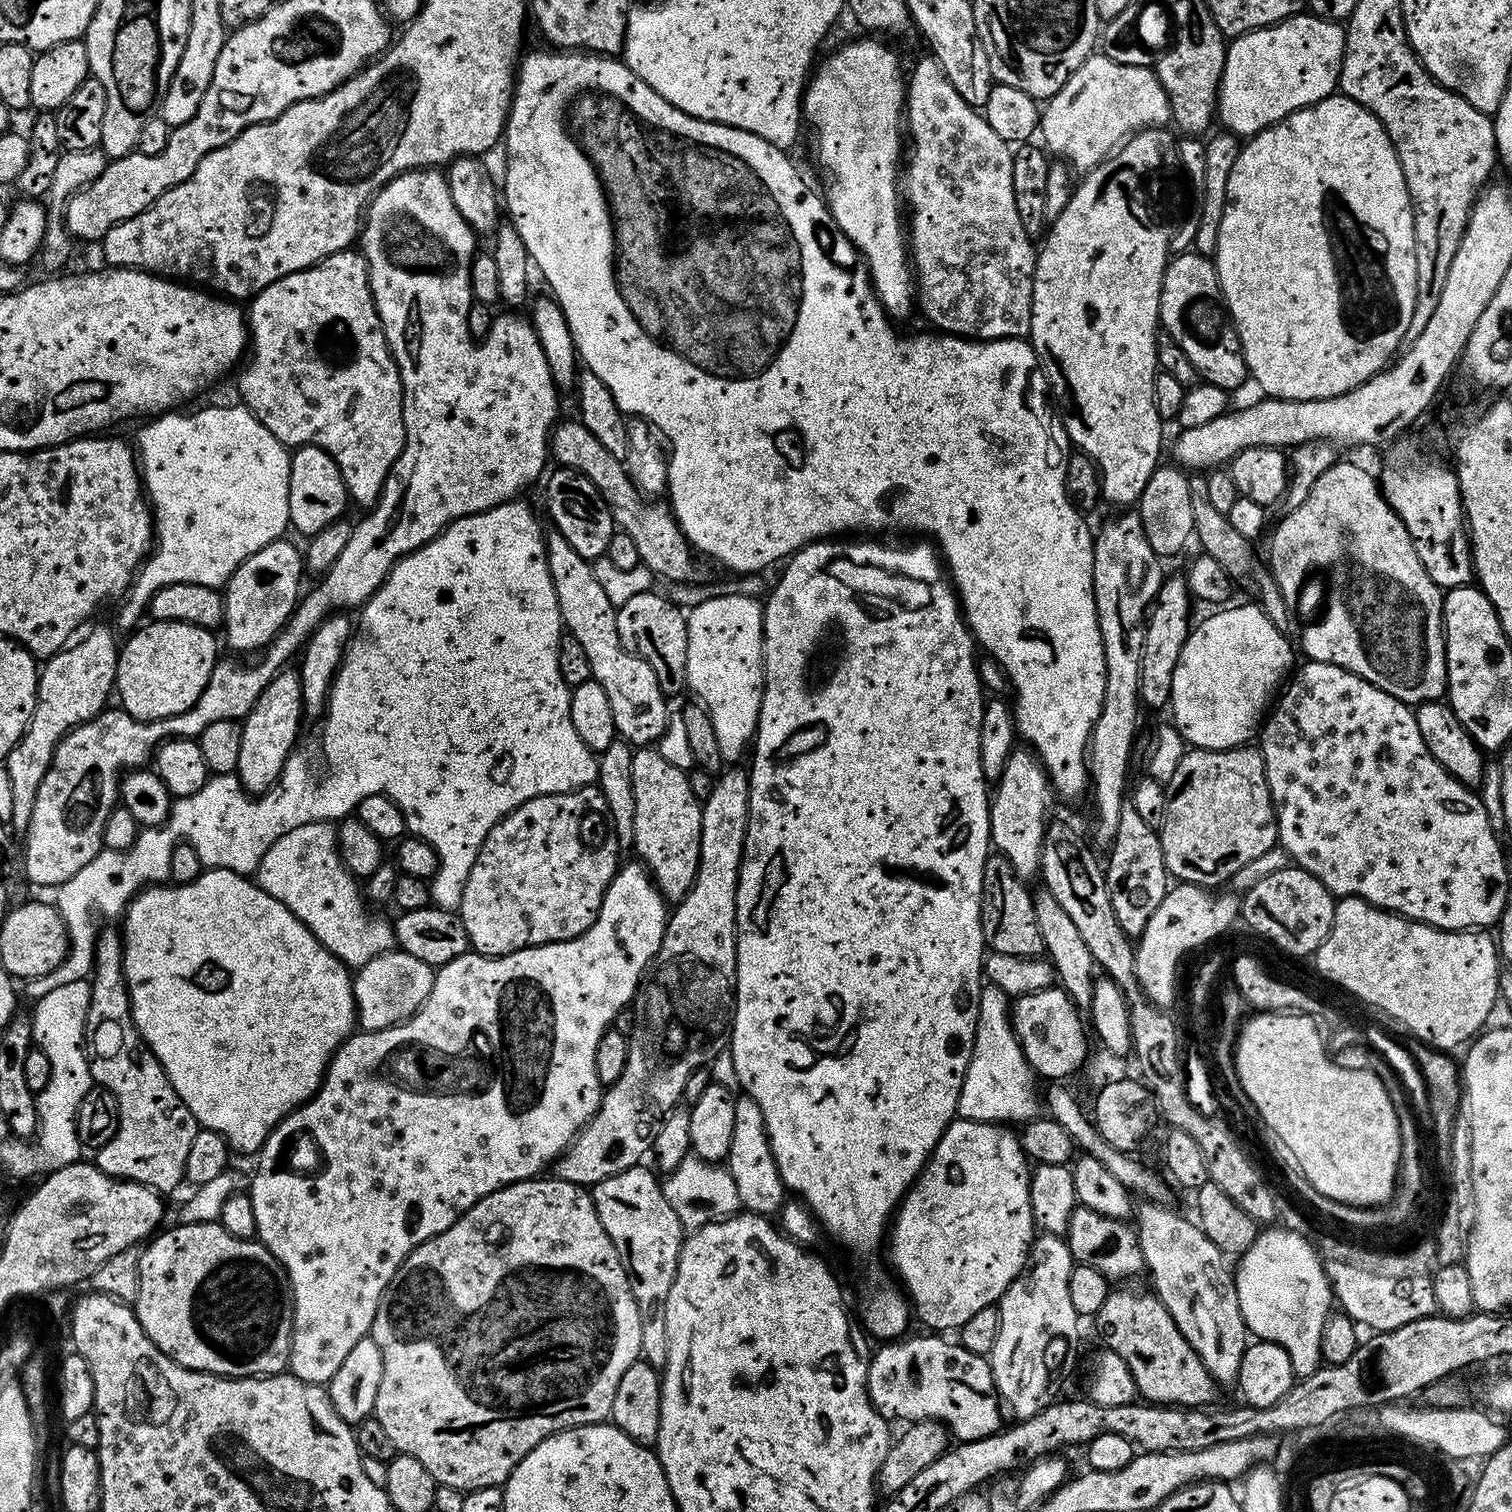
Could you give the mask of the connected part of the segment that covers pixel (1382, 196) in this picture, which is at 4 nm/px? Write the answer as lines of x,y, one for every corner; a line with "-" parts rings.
1333,94
1309,108
1299,108
1284,120
1279,120
1277,124
1272,124
1251,137
1241,147
1238,162
1234,162
1234,167
1230,169
1230,179
1226,182
1226,206
1222,214
1222,226
1218,226
1218,250
1214,263
1228,315
1232,317
1232,323
1242,342
1246,366
1251,379
1256,379
1257,386
1264,391
1261,393
1277,400
1321,400
1341,396
1381,371
1404,344
1410,317
1414,315
1416,267
1412,200
1408,196
1406,178
1402,174
1398,154
1378,118
1348,96

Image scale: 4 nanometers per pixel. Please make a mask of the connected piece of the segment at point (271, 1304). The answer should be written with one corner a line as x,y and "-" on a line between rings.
219,1222
173,1227
153,1235
140,1252
134,1311
150,1342
182,1367
215,1376
287,1373
292,1287
271,1250
256,1238
239,1240

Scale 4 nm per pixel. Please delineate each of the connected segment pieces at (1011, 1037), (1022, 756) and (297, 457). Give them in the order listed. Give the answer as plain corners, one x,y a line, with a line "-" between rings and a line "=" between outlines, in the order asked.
985,987
980,993
974,1050
962,1082
956,1107
957,1117
987,1124
1012,1122
1008,1120
1035,1120
1042,1112
1042,1096
1040,1092
1036,1093
1036,1082
1038,1083
1038,1076
1023,1054
1010,1019
1009,997
998,988
=
1013,749
1010,758
1007,759
1006,766
1003,767
1002,778
996,782
989,805
991,843
1014,866
1015,872
1023,880
1030,880
1030,877
1034,878
1039,873
1042,838
1044,837
1044,829
1048,825
1046,812
1052,804
1052,795
1054,795
1054,790
1051,781
1039,759
1029,749
=
309,444
297,447
291,453
290,486
288,487
288,522
293,529
311,538
345,515
344,507
350,504
348,487
328,452

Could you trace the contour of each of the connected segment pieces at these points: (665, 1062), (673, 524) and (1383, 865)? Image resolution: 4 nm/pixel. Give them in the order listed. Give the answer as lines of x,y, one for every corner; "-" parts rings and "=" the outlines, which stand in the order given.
728,766
715,777
714,794
702,804
702,838
696,880
683,900
671,909
668,925
648,971
636,990
636,1025
628,1036
626,1070
618,1082
607,1085
594,1118
568,1145
567,1152
555,1161
555,1179
591,1186
622,1170
630,1170
652,1151
660,1124
670,1109
681,1103
690,1074
701,1071
715,1056
725,1055
732,1039
732,1013
736,1011
736,891
740,881
740,863
748,829
750,802
749,769
=
561,419
550,437
550,456
562,468
573,468
575,472
586,474
608,503
608,509
619,531
625,532
634,540
638,548
640,563
652,572
653,577
665,576
671,582
696,582
701,579
704,568
695,560
694,549
684,537
676,515
667,503
649,502
628,473
625,461
610,454
590,430
579,419
=
1308,660
1299,668
1300,665
1295,669
1290,683
1279,693
1258,733
1258,747
1264,756
1266,778
1276,807
1278,844
1289,852
1295,867
1314,874
1314,878
1318,878
1318,882
1322,882
1322,886
1330,889
1337,898
1360,896
1375,908
1395,912
1408,920
1417,920
1446,932
1484,930
1495,925
1505,904
1509,903
1510,883
1507,880
1506,852
1500,849
1496,841
1498,832
1491,828
1481,797
1469,785
1455,780
1434,758
1434,754
1426,750
1426,742
1422,742
1422,734
1418,734
1415,711
1409,705
1386,694
1386,690
1366,682
1362,677
1355,676
1353,672
1347,672
1342,666

